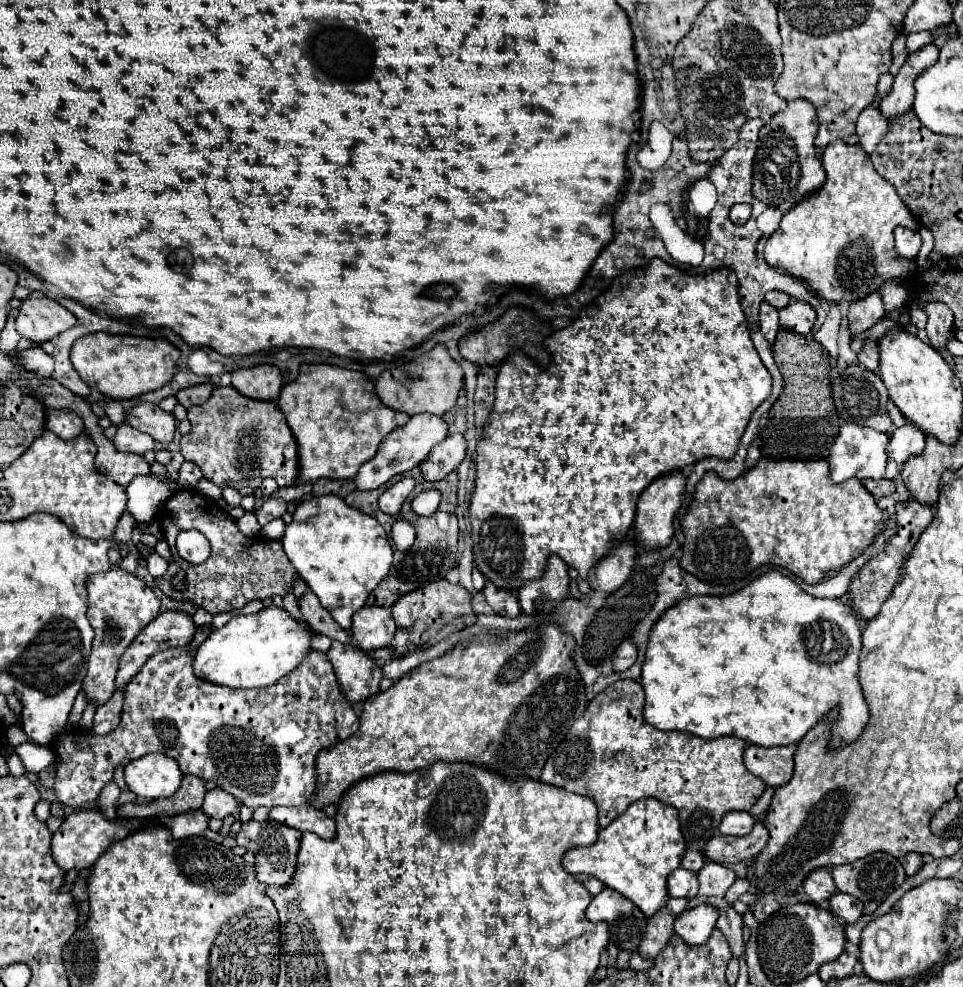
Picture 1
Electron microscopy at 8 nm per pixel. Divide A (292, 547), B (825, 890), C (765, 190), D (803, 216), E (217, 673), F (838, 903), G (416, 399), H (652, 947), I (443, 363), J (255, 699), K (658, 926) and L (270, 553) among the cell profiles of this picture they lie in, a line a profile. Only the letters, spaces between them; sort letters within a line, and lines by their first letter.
A
B
C
D
E
F
G I
H K
J
L

